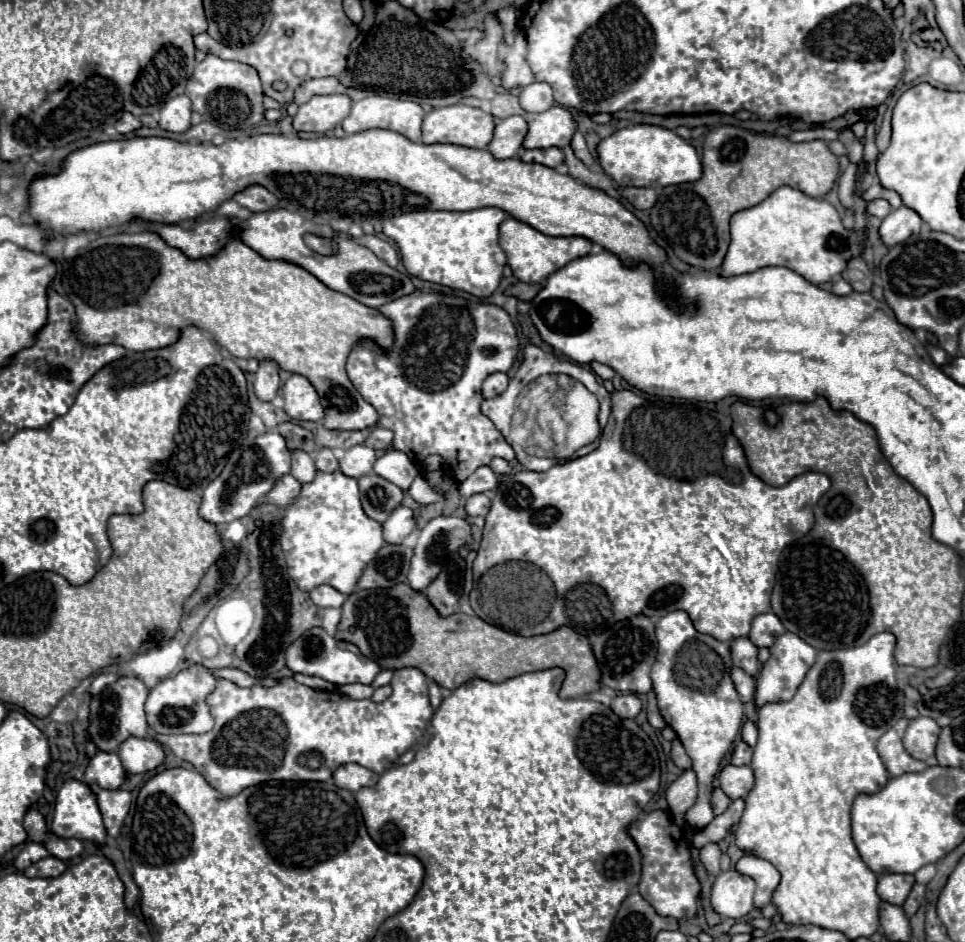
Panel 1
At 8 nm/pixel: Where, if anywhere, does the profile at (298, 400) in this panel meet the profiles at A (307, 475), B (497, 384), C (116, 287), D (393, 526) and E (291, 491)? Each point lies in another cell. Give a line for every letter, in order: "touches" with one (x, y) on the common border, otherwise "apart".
A: apart
B: apart
C: touches (314, 389)
D: apart
E: apart

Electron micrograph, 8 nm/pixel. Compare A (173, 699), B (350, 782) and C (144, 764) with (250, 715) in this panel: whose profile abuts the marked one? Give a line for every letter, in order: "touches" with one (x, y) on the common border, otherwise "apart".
A: touches (210, 713)
B: touches (355, 763)
C: touches (160, 743)

